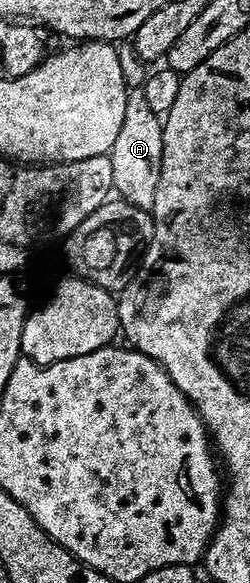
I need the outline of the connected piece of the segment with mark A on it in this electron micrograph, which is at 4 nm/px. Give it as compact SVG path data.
M130 89L123 112L123 128L119 128L119 136L115 136L115 144L109 149L108 155L116 197L140 210L152 211L155 204L155 188L159 188L159 172L163 164L162 125L158 114L147 108L147 100L141 89Z

